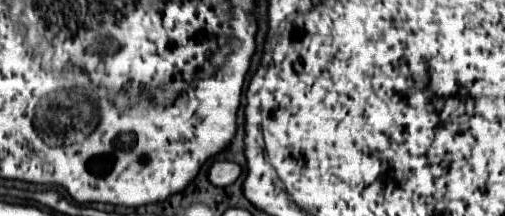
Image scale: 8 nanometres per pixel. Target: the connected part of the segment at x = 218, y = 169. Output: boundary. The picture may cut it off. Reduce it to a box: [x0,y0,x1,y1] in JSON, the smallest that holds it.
[208,162,240,186]

